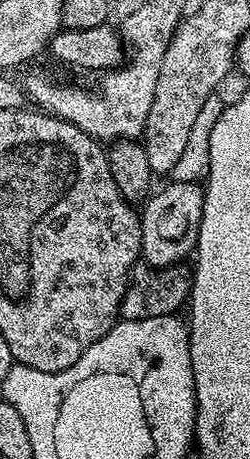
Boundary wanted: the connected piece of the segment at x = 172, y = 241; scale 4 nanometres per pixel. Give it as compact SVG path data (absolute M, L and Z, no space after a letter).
M173 180L173 185L165 189L157 188L143 202L139 214L142 243L140 256L153 269L165 269L167 265L179 265L184 256L191 254L196 248L196 240L200 234L200 224L204 214L204 190L195 181Z

